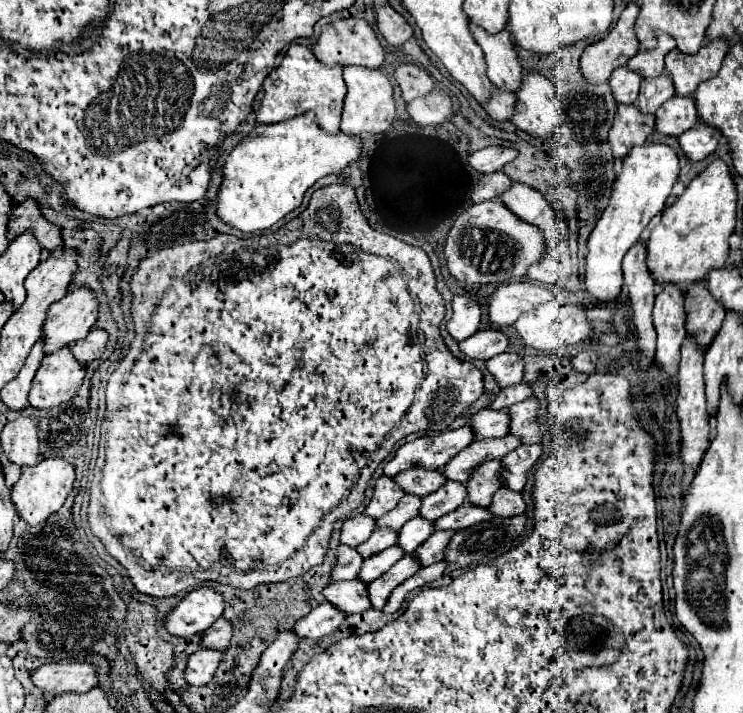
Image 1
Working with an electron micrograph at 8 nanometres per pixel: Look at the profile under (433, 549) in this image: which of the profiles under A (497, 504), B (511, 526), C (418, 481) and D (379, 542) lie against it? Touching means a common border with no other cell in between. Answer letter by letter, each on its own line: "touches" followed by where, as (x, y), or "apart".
A: apart
B: touches (447, 545)
C: apart
D: apart

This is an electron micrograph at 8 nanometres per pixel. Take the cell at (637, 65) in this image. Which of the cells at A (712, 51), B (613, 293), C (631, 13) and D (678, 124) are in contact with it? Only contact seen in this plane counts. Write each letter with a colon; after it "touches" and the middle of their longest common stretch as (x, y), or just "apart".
A: touches (665, 57)
B: apart
C: touches (631, 57)
D: apart

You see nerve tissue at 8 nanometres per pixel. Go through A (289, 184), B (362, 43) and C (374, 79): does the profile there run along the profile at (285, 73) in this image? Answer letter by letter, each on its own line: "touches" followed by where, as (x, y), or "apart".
A: touches (302, 114)
B: touches (322, 62)
C: touches (343, 97)

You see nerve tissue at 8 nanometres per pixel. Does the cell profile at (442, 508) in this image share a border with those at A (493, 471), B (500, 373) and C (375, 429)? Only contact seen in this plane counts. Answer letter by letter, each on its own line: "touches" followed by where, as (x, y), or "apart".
A: touches (466, 492)
B: apart
C: apart

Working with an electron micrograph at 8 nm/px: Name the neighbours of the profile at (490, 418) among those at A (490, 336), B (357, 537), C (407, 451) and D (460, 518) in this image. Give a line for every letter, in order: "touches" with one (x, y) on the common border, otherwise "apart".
A: apart
B: apart
C: touches (472, 431)
D: apart

